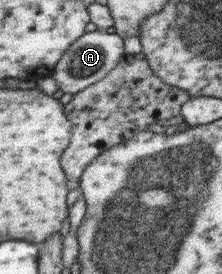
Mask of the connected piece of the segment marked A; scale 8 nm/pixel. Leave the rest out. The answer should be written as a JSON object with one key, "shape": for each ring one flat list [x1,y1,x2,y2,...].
{"shape":[[105,30,87,32,83,36,79,36,63,53,51,76,53,76,58,90,75,95,91,84,102,80,115,68,124,54,123,39,117,33,107,33]]}

